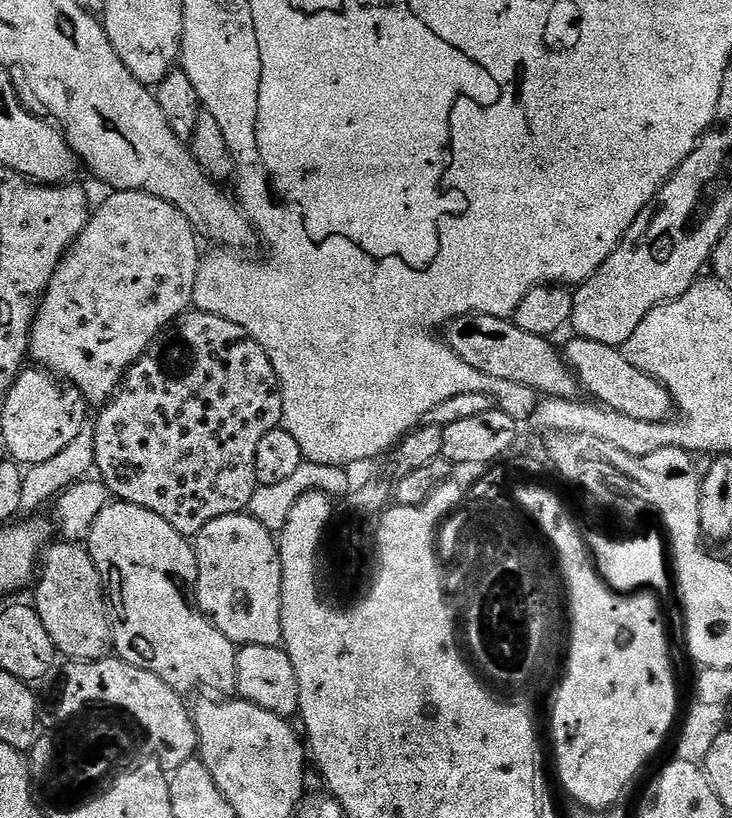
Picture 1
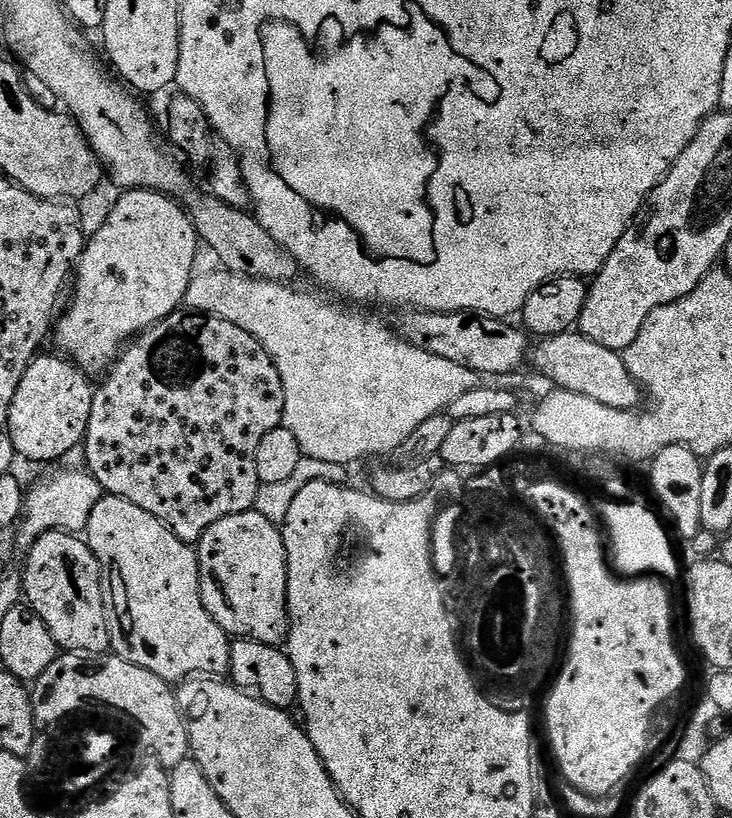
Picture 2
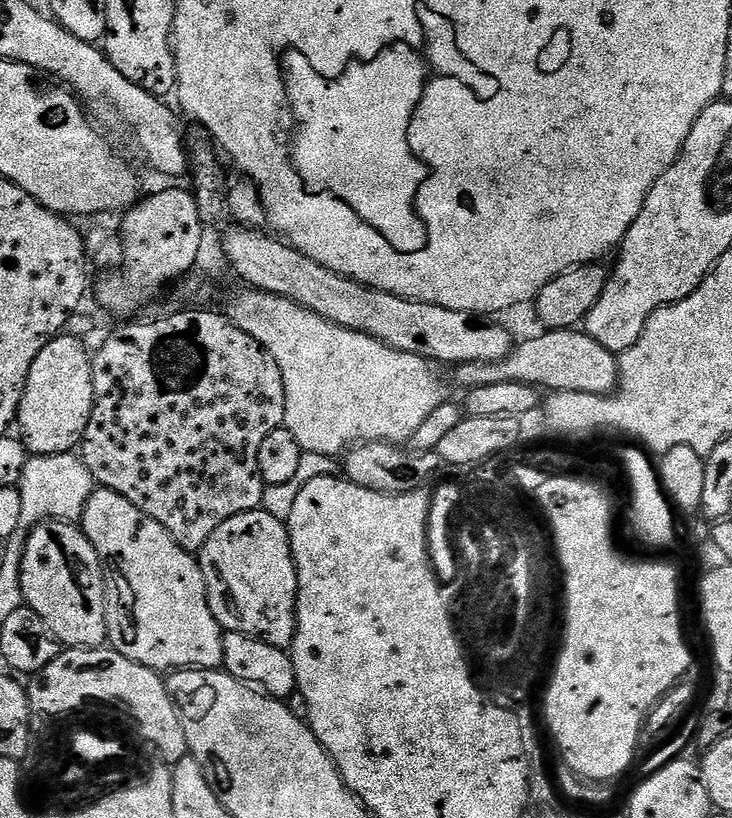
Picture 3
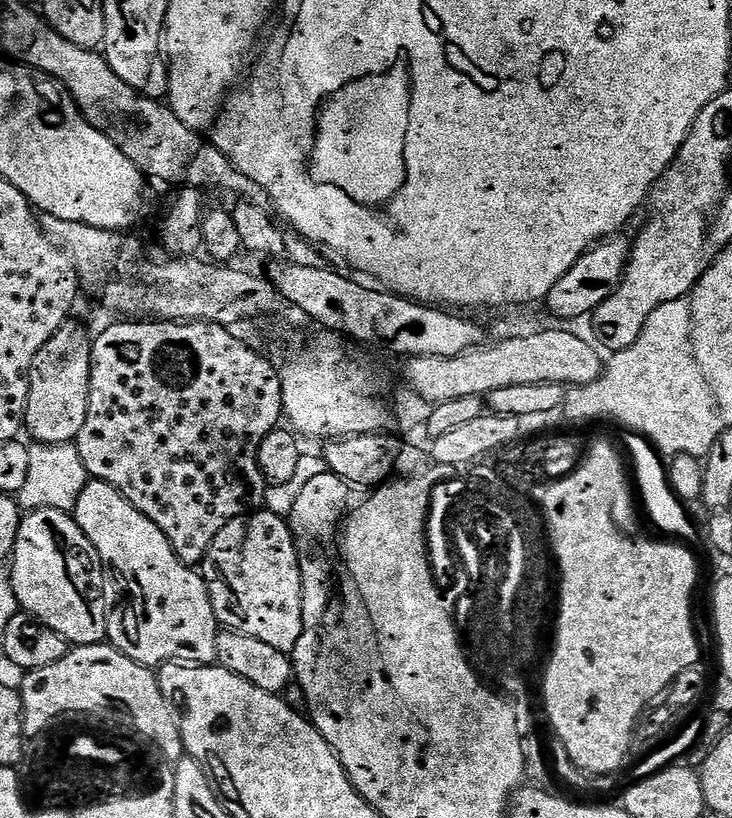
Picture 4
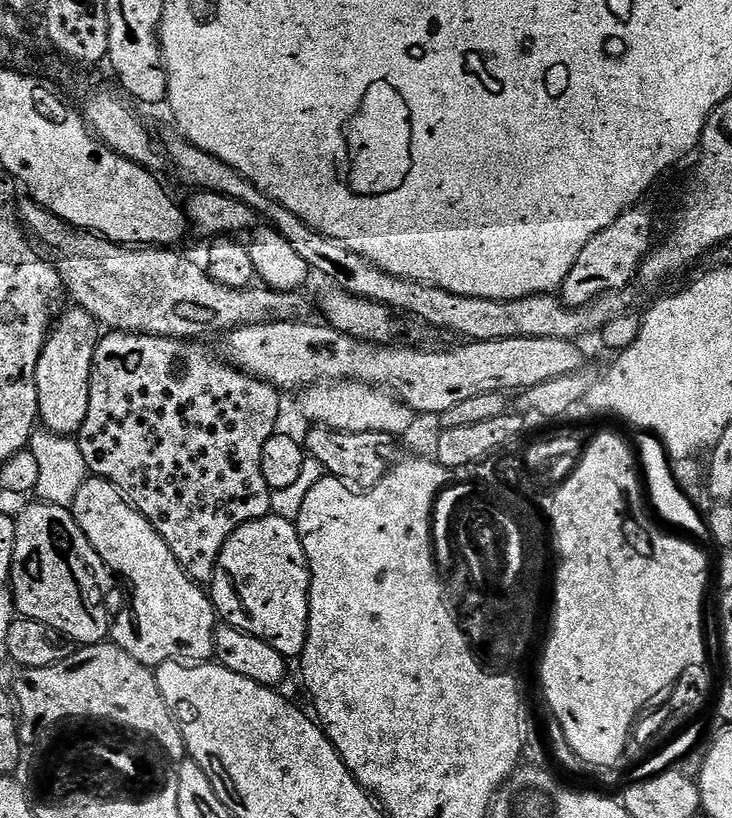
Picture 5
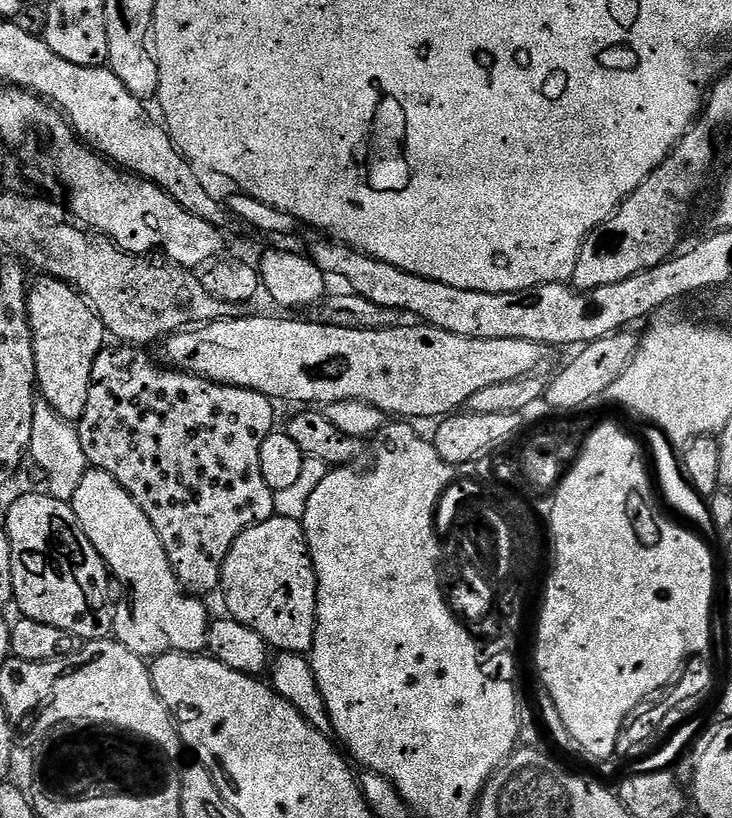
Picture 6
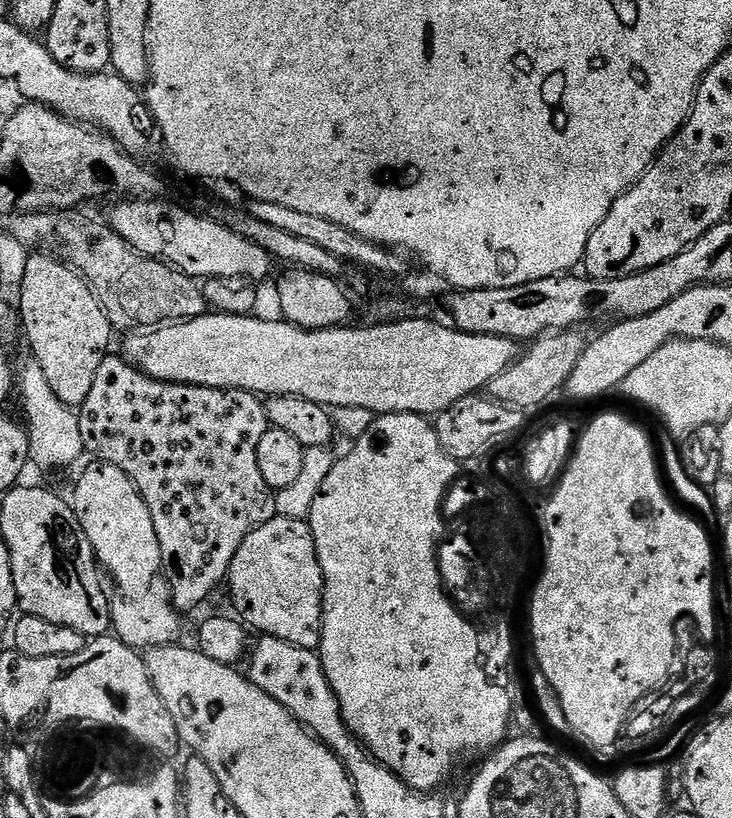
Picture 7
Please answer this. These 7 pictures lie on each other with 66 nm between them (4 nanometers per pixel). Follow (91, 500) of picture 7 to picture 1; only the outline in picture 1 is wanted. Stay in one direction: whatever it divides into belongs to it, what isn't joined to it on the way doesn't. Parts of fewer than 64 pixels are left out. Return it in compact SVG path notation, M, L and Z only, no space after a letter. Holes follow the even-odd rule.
M111 502L94 519L93 528L90 530L86 541L86 547L94 566L98 570L98 574L104 580L104 591L110 605L112 643L115 655L119 659L124 660L130 666L150 670L150 674L158 674L158 678L162 678L162 682L166 682L166 686L170 686L181 694L188 694L191 688L209 688L212 692L220 692L212 694L232 694L236 692L236 654L238 648L237 645L230 642L230 638L226 638L226 634L222 634L222 630L218 630L208 621L207 616L194 603L192 595L196 582L196 549L190 543L189 537L178 534L178 530L174 530L174 526L170 526L170 522L166 522L166 518L158 518L158 514L154 514L142 506Z

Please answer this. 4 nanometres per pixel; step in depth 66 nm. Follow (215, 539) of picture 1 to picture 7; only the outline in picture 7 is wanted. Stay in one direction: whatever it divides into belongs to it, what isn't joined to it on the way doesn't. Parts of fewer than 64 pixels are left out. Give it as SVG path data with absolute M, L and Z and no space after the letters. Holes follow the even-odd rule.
M277 515L275 520L252 531L234 556L228 571L227 588L232 595L232 604L236 607L235 615L249 629L257 628L261 637L273 636L282 642L290 642L290 646L319 649L324 629L324 575L312 532L305 521L288 520Z

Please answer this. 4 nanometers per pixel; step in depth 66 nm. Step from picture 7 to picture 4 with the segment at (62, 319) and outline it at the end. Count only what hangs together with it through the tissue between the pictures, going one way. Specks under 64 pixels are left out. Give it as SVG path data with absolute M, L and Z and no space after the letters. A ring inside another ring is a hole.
M69 322L38 350L38 358L30 366L30 398L24 415L24 428L35 443L71 444L82 426L86 426L93 339L93 333L88 333L82 325Z

